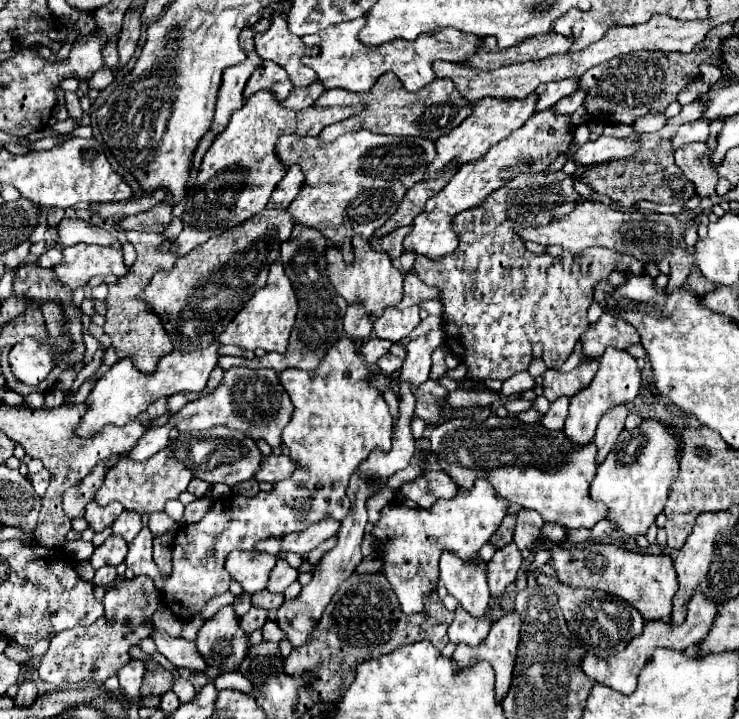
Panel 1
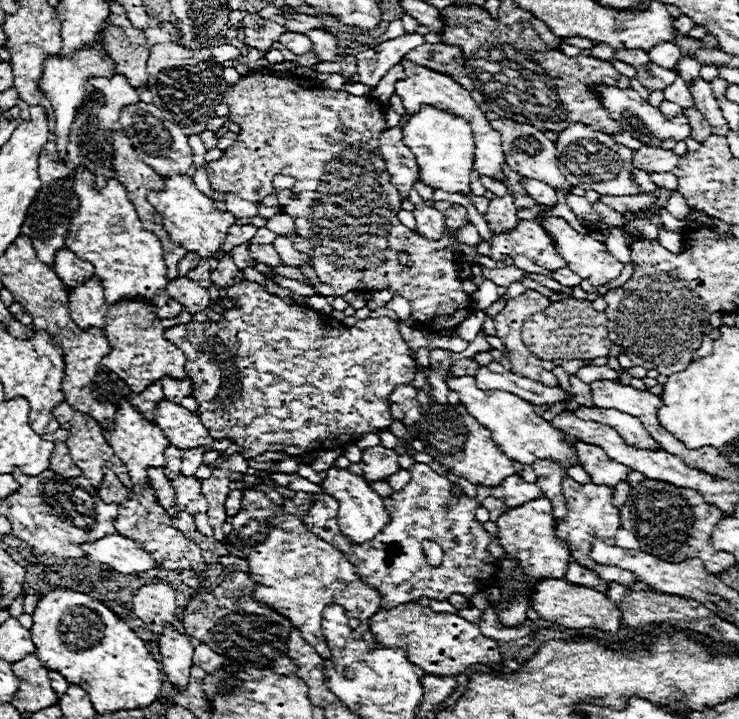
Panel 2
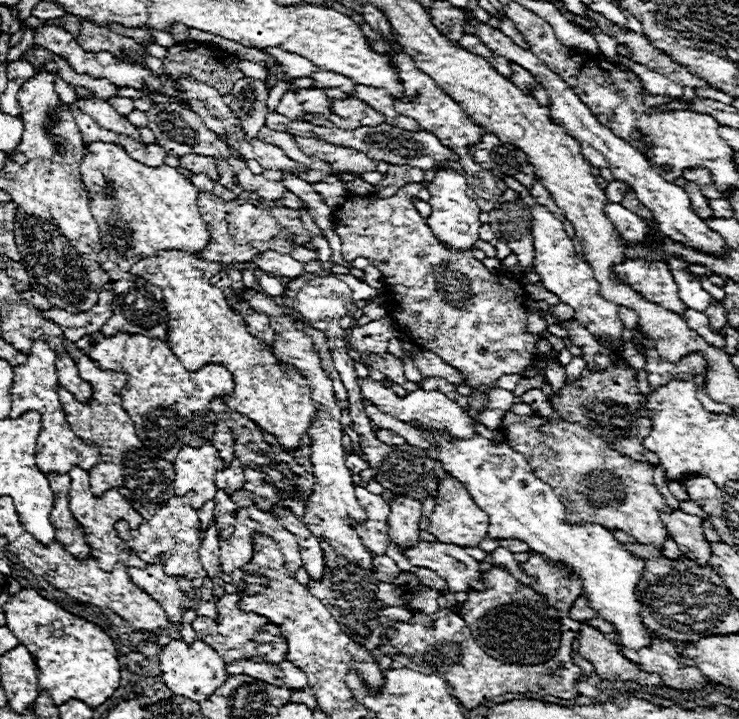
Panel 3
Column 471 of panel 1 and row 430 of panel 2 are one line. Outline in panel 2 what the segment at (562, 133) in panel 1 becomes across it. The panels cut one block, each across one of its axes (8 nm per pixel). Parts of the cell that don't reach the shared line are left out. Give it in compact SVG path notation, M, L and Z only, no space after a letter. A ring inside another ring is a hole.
M162 400L156 406L156 424L160 424L160 430L168 436L168 440L172 440L172 446L180 450L202 446L210 452L210 450L226 450L232 444L230 438L214 440L204 428L200 416L168 400Z

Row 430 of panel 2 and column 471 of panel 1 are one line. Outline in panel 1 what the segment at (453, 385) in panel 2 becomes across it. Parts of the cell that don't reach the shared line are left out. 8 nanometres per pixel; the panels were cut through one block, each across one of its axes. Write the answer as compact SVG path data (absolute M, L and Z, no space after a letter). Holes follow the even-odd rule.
M476 480L470 492L460 492L452 500L436 500L426 512L414 510L394 502L382 508L380 520L374 524L372 536L378 540L382 556L380 572L388 578L400 610L406 616L424 612L424 600L436 590L438 584L438 560L444 550L454 552L460 560L470 562L476 552L490 540L506 516L506 500L496 498L492 486L484 480Z

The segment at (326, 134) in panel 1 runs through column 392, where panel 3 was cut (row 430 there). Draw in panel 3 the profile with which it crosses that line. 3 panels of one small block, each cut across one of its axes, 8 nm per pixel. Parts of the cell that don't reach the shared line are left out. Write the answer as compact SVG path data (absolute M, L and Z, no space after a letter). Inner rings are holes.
M66 338L62 342L64 342L68 354L72 356L72 360L76 362L82 380L90 382L90 386L94 390L90 402L82 404L64 386L60 386L60 384L56 386L56 394L62 402L68 422L72 424L72 430L82 440L96 442L98 450L102 454L102 462L94 464L92 470L89 471L92 493L99 496L104 493L104 490L118 488L118 492L142 514L142 518L148 520L148 516L152 516L152 512L156 512L156 508L160 508L160 504L164 504L164 500L170 500L170 496L174 494L174 488L172 488L174 468L170 462L160 460L158 456L152 456L144 448L144 444L138 440L138 436L134 432L134 424L120 404L120 390L124 388L126 376L122 372L96 368L94 360L90 360L82 350L78 350L74 342L70 342Z

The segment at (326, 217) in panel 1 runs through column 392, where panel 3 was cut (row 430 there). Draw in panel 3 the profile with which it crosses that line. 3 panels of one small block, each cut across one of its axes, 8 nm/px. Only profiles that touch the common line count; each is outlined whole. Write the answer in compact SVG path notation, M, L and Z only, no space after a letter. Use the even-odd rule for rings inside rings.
M94 332L76 342L82 352L88 352L100 368L118 370L126 374L126 386L122 388L122 408L132 416L134 428L142 444L158 458L172 462L176 452L184 444L208 444L214 434L216 416L210 414L212 396L224 396L234 390L232 374L222 364L206 364L196 372L186 370L170 346L158 338L142 334L118 332L116 336L104 336Z

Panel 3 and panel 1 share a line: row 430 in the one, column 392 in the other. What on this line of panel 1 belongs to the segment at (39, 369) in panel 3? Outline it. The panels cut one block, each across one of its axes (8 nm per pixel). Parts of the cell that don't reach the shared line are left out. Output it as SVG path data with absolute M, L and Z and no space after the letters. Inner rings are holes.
M362 16L352 22L342 22L332 28L326 28L318 34L302 38L306 46L320 46L318 56L304 56L304 60L300 60L300 62L316 72L318 80L322 82L322 86L326 90L328 88L344 88L344 90L352 90L352 92L366 92L376 84L376 80L382 74L392 72L392 74L396 74L396 78L402 82L402 86L408 92L418 92L420 88L424 88L426 84L430 84L434 80L432 62L436 62L436 60L450 60L450 62L464 60L476 52L476 44L480 42L480 38L474 34L458 32L454 28L440 28L440 30L434 30L428 34L420 34L414 42L390 40L386 44L368 48L358 40L358 32L366 24L364 20L366 18Z

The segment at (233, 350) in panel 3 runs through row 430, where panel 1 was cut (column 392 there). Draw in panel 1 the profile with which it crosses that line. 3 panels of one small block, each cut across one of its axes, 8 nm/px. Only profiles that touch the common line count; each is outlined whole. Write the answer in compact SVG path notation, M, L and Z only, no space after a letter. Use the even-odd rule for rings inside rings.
M360 236L352 238L352 250L354 250L354 262L348 266L342 260L342 252L338 248L326 250L326 272L334 286L334 290L348 302L348 304L362 304L366 314L380 316L384 308L398 306L402 300L402 282L404 276L392 266L392 260L384 252L374 252L368 244L368 240L362 240Z

